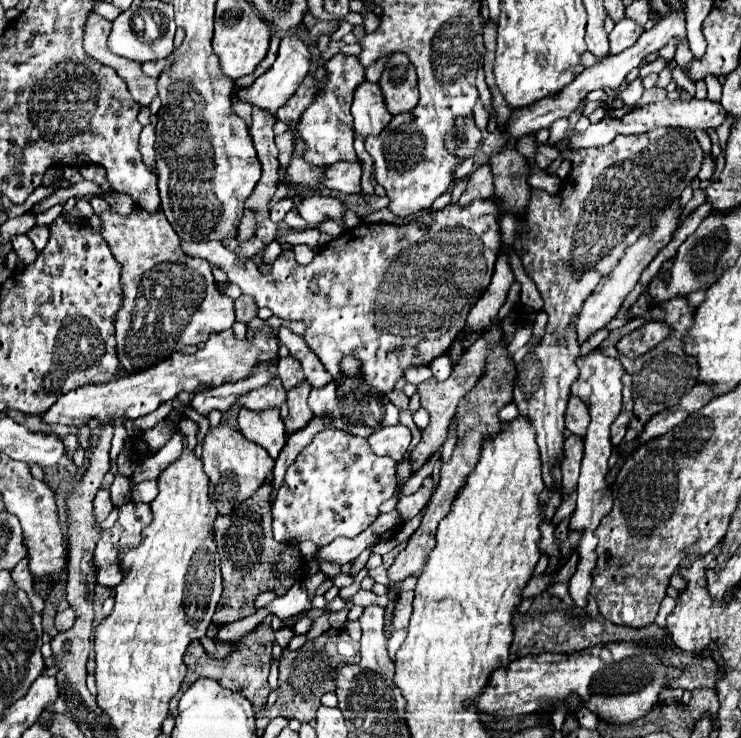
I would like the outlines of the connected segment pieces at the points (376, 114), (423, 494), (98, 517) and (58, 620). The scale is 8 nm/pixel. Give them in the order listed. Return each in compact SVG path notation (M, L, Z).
M367 80L355 92L351 114L355 120L355 134L363 138L381 134L381 130L385 130L385 124L389 124L393 118L385 106L385 96L379 84Z
M427 476L423 480L423 486L415 494L399 500L397 510L401 512L401 516L405 516L405 520L411 520L413 516L417 516L425 508L425 504L429 502L429 496L433 494L433 490L435 490L435 482L433 482L431 476Z
M100 488L93 500L95 524L100 528L114 505L111 501L110 490Z
M67 608L65 612L57 612L57 616L55 616L55 628L57 628L57 632L69 630L73 626L73 622L75 622L75 612L71 608Z

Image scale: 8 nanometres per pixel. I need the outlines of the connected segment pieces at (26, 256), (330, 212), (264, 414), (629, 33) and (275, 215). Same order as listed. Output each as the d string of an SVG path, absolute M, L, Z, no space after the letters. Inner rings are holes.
M26 234L13 236L11 244L20 262L23 262L24 265L33 263L37 259L38 253Z
M321 194L305 196L299 206L299 216L305 222L309 222L311 226L317 226L325 220L335 220L335 222L343 224L343 220L341 220L343 212L345 212L345 206L337 198L329 198L329 196L321 196Z
M241 408L239 410L239 430L243 436L267 450L271 458L277 458L285 446L283 420L277 408L267 408L261 412Z
M623 18L621 22L615 24L615 28L609 34L609 44L611 44L611 54L619 54L623 50L627 50L629 46L633 46L639 36L645 32L643 26L639 26L637 22Z
M291 198L279 200L279 202L271 208L271 220L273 220L273 222L281 222L283 216L285 216L291 208L293 208L293 200L291 200Z

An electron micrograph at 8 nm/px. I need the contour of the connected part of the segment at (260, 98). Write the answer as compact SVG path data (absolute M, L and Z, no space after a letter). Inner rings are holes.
M287 36L287 38L283 38L283 42L279 46L279 54L277 54L273 68L269 72L265 72L265 76L257 78L253 86L241 88L237 92L237 98L241 102L247 102L251 106L265 110L271 116L277 116L277 110L287 104L287 100L295 94L295 90L303 82L303 78L309 74L309 68L311 68L311 54L309 54L307 46L297 36Z

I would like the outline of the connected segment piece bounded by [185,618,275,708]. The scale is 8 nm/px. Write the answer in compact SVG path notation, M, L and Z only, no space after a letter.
M265 618L263 624L259 624L257 630L249 632L247 636L243 636L237 644L237 650L225 658L225 660L215 660L211 656L205 654L205 650L201 648L201 642L195 640L187 652L185 652L185 664L189 668L187 672L187 678L215 678L219 684L223 684L225 688L229 690L237 690L245 696L249 696L249 700L253 702L255 708L263 706L267 702L267 696L271 692L269 688L269 682L267 682L267 676L269 676L269 662L271 662L271 648L273 648L273 640L275 640L275 632L271 630L271 624L269 624L269 618Z

